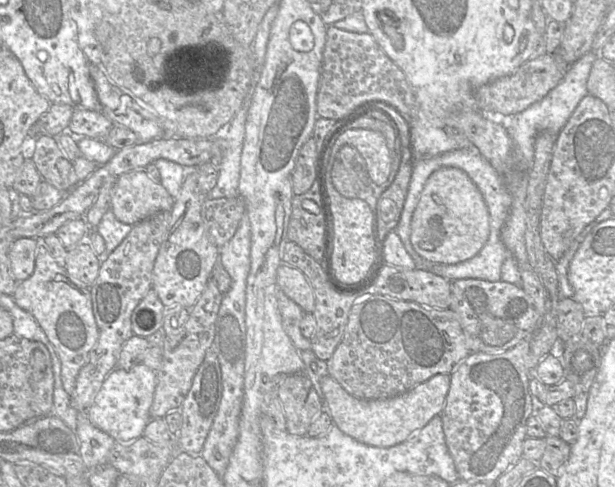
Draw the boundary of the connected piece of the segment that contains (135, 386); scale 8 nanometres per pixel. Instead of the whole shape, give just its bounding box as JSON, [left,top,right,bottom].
[86,363,156,443]

